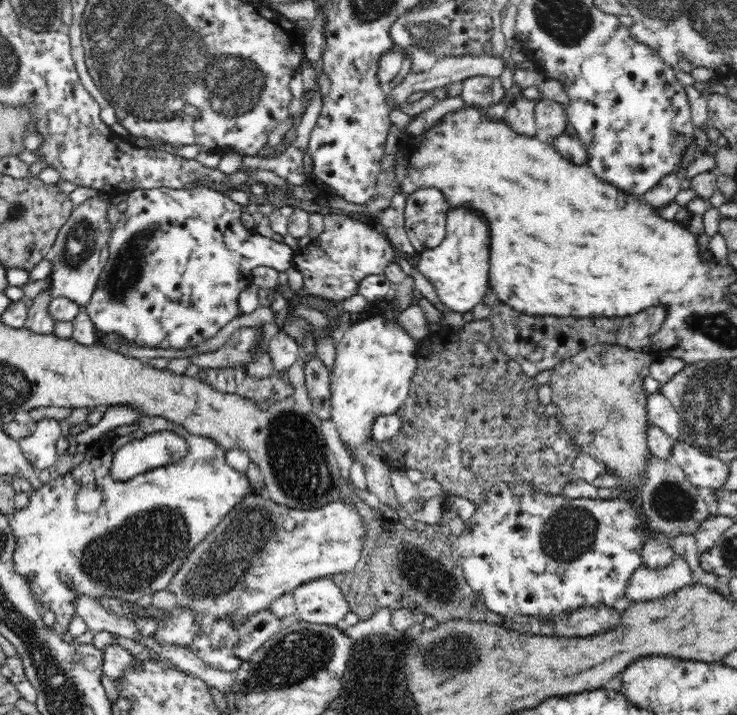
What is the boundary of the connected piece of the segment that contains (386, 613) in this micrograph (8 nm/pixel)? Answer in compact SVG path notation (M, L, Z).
M383 606L370 616L370 618L360 621L359 623L346 626L345 628L338 628L342 630L342 634L350 639L350 643L353 644L358 639L364 638L364 636L370 634L392 634L394 636L404 636L409 638L408 634L399 633L394 630L391 620L392 610L387 606Z

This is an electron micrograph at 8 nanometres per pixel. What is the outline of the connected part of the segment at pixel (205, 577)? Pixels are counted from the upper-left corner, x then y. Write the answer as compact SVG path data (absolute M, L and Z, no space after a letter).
M265 491L260 494L252 494L246 496L246 498L242 499L238 504L235 504L230 509L230 512L218 523L218 526L215 526L212 532L194 548L188 555L188 558L184 560L184 564L182 564L180 570L176 572L176 576L174 576L172 582L170 582L168 590L171 590L176 595L177 608L190 607L196 611L213 614L216 618L228 618L231 622L236 622L236 619L241 620L241 618L246 615L257 613L258 611L270 607L274 600L280 598L282 595L288 593L292 594L293 590L298 588L301 584L324 577L332 578L335 574L351 571L362 557L366 532L368 532L368 529L366 529L364 519L362 519L358 507L356 507L352 501L338 499L330 504L326 504L326 506L322 508L318 507L317 509L305 511L276 504L267 496Z

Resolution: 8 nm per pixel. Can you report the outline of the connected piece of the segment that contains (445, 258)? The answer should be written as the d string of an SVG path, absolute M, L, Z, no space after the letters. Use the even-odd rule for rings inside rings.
M457 206L447 212L445 229L446 238L442 244L417 254L416 268L434 285L443 306L463 314L482 303L489 288L490 226L476 209Z

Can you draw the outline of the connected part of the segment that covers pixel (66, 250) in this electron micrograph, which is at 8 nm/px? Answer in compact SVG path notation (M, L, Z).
M94 197L72 210L47 254L51 261L49 278L54 298L64 297L81 307L88 304L108 258L107 246L112 231L106 215L106 201Z

